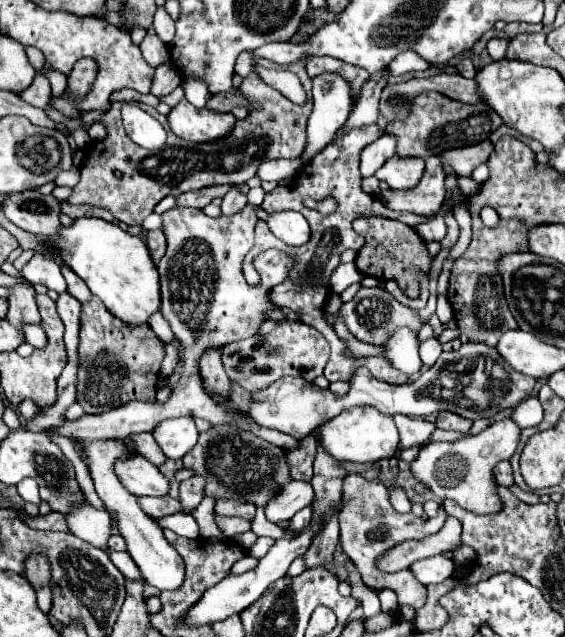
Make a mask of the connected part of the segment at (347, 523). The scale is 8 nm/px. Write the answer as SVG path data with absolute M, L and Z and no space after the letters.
M352 473L344 479L344 495L342 495L344 507L338 515L340 519L340 543L344 553L355 563L363 581L371 586L390 588L398 595L400 605L410 605L414 609L420 609L426 603L426 587L414 579L410 569L404 569L400 573L384 573L380 571L375 562L386 549L392 549L394 545L408 541L408 539L424 539L428 535L434 535L442 529L446 521L446 511L440 507L438 515L432 519L420 519L412 513L398 515L396 509L388 501L386 487L380 481L366 481L364 477Z

